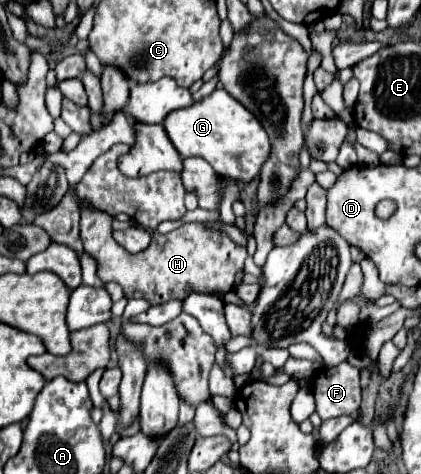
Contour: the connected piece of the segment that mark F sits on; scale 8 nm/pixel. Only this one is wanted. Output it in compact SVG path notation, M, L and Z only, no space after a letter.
M344 362L338 368L322 370L312 380L316 412L324 421L348 414L354 416L362 404L360 372Z

